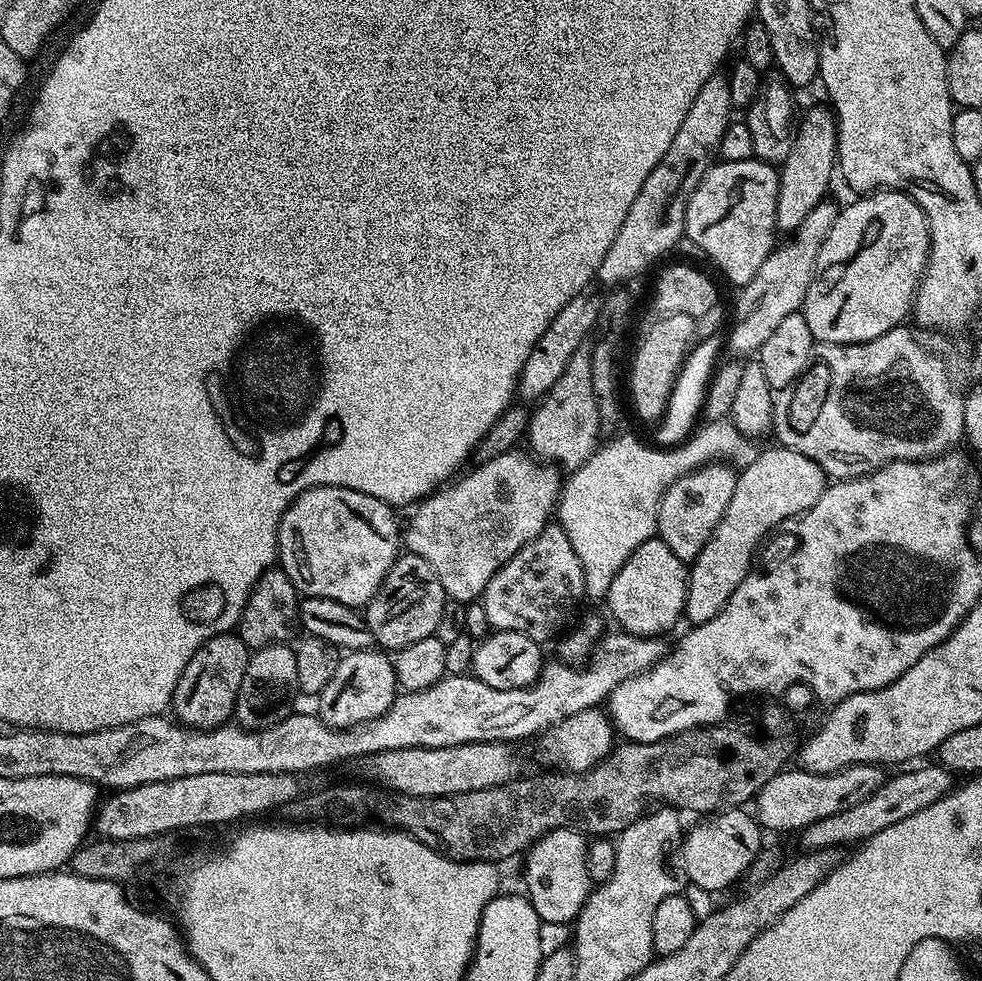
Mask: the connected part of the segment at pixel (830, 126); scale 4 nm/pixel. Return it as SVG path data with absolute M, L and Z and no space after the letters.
M831 107L812 108L798 120L794 146L779 165L778 210L776 227L781 233L791 234L802 224L806 214L818 206L820 200L829 195L832 172L837 171L836 163L836 118Z

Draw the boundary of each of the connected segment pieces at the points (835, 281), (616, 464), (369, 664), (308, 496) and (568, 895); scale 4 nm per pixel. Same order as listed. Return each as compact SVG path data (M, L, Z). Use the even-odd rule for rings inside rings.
M886 188L861 195L853 204L841 207L834 226L830 226L830 234L826 234L826 242L822 242L822 250L818 250L816 273L804 299L802 311L813 341L821 344L870 342L891 328L901 327L913 311L916 291L928 265L929 250L928 219L913 196Z
M731 418L710 420L701 423L683 443L675 447L653 446L643 444L636 436L620 436L609 444L601 443L586 463L571 473L572 476L563 481L560 499L558 501L558 523L565 531L566 537L574 548L584 571L584 591L587 599L605 599L610 590L610 582L614 582L614 574L622 570L626 558L634 554L642 542L656 536L656 523L658 522L658 506L666 494L666 490L678 478L690 474L704 464L727 462L739 470L750 466L754 458L762 451L761 445L756 445L753 437L744 436L738 426L734 426Z
M349 651L341 655L338 670L334 670L334 678L330 678L330 682L326 682L326 686L318 694L318 715L331 728L358 726L386 714L397 695L394 666L387 651Z
M318 484L300 493L293 504L289 504L280 519L280 529L276 535L278 564L284 573L294 582L297 593L301 597L317 596L333 599L355 610L363 609L374 598L374 594L382 586L386 574L402 552L402 524L396 521L393 505L382 502L378 498L370 498L370 494L362 494L358 490L339 488Z
M559 828L527 849L523 857L524 884L528 887L526 895L545 925L571 925L584 909L589 894L594 891L594 883L587 870L588 843L585 833L575 832L572 828Z

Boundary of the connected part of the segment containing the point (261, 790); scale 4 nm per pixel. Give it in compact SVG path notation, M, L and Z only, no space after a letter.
M279 772L278 774L238 774L235 778L224 777L222 774L190 774L186 778L174 778L173 780L163 780L162 782L150 782L137 788L122 788L111 793L108 801L104 801L97 807L94 820L94 828L103 839L106 840L133 840L134 838L146 838L147 836L163 836L165 834L176 834L181 830L179 828L204 828L207 824L232 824L235 820L247 821L249 818L260 818L263 812L275 813L282 806L294 802L299 796L306 796L313 791L313 777L308 774L297 774L295 772Z

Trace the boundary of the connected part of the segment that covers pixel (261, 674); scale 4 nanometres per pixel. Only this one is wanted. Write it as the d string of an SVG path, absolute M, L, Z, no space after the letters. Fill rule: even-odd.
M291 643L267 644L249 655L246 674L242 674L242 686L238 686L238 698L234 720L239 727L255 730L269 728L290 715L288 703L298 692L298 662Z

